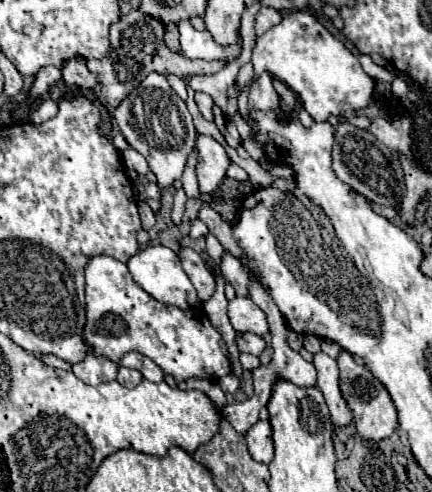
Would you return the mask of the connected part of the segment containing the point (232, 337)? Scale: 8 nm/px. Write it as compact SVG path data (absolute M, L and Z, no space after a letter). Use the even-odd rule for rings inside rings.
M218 280L218 286L216 286L216 292L214 296L204 304L204 310L212 322L212 326L222 334L226 346L228 346L228 358L230 358L230 366L232 372L241 379L243 368L240 366L240 360L238 360L238 346L236 346L236 330L232 328L230 324L230 318L228 318L228 300L224 296L224 282Z

